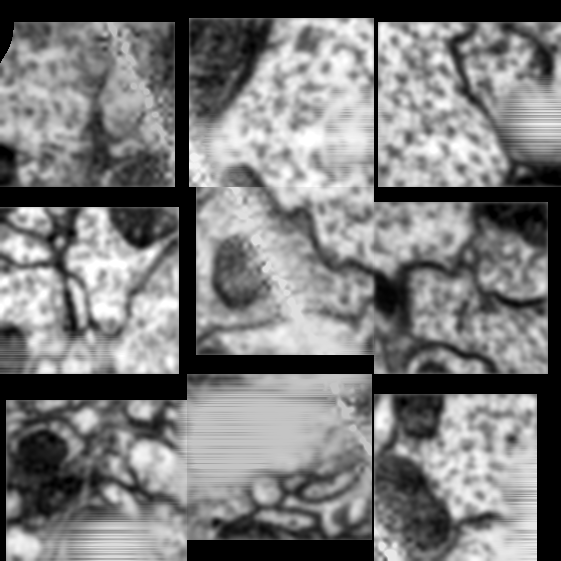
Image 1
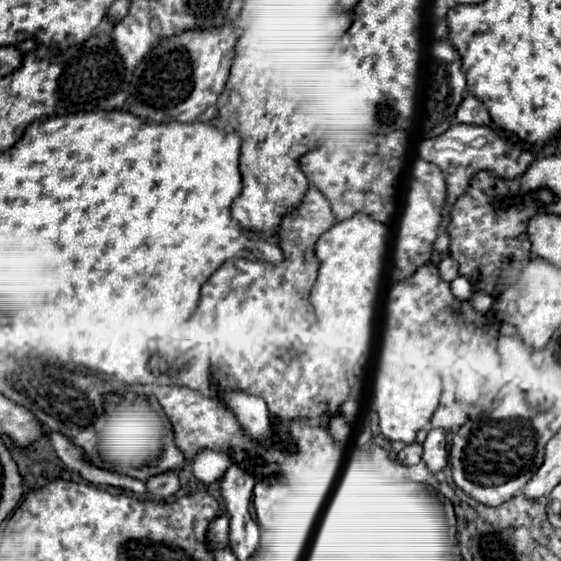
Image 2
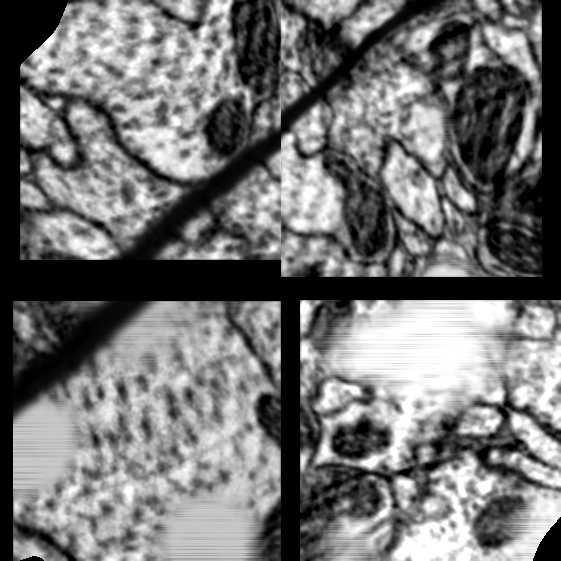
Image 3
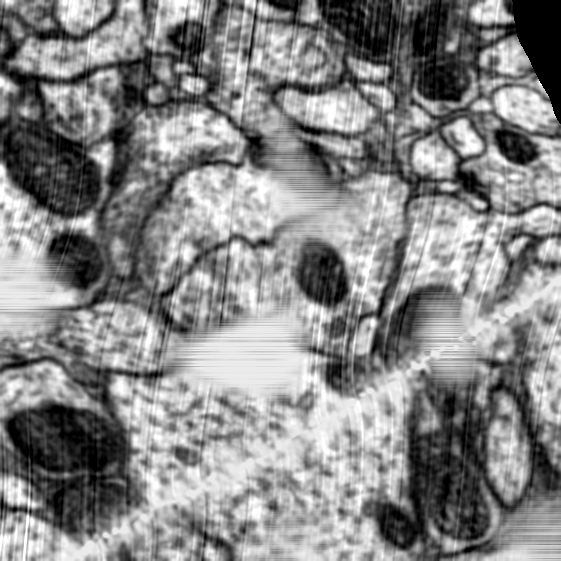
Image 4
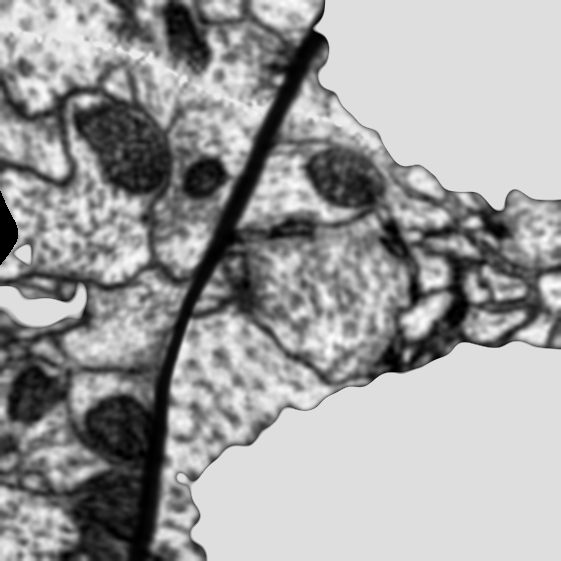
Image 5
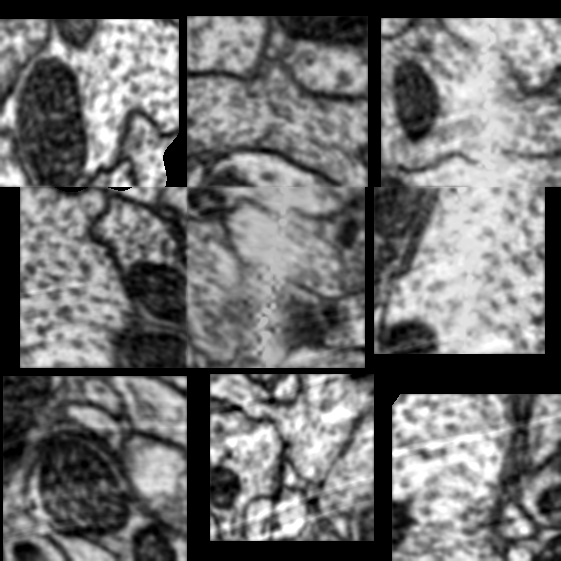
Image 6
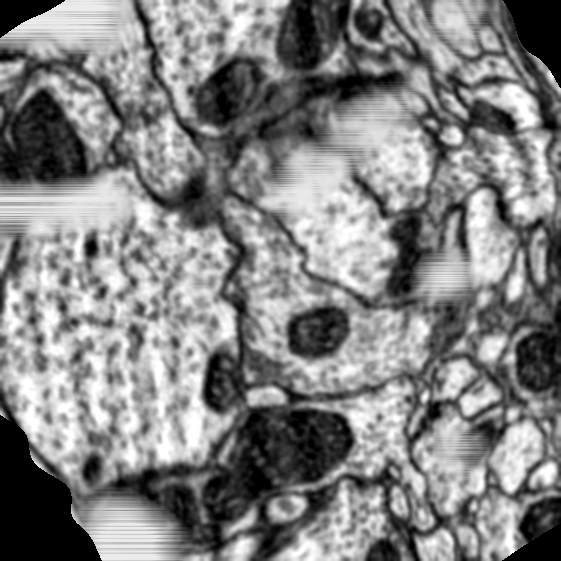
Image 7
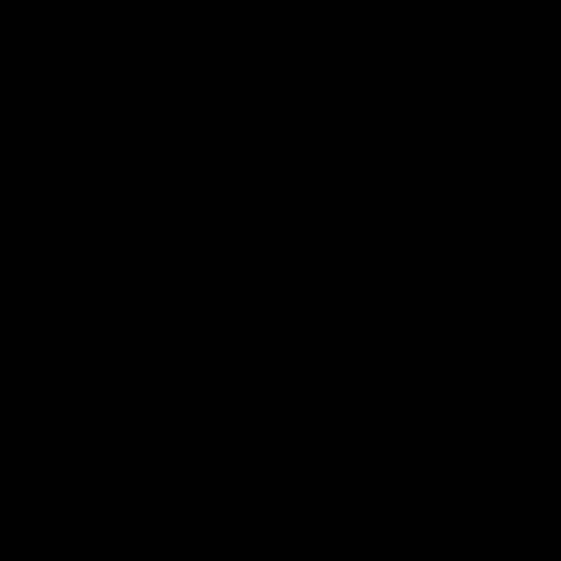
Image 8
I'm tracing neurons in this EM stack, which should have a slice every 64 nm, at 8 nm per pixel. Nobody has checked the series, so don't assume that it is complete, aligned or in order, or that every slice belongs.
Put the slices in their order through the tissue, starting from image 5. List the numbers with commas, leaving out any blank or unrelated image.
5, 2, 3, 6, 4, 7, 1

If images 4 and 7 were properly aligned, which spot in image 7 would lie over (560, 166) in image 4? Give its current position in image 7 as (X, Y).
(460, 492)

